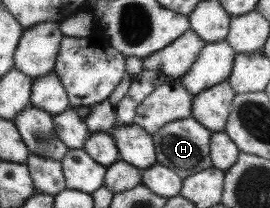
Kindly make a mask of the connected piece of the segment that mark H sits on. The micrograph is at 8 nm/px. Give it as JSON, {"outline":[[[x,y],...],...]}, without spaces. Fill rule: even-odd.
{"outline":[[[191,116],[166,123],[154,134],[151,134],[156,163],[168,167],[181,179],[212,166],[209,151],[210,135],[211,132],[200,126],[200,123],[196,122]]]}

